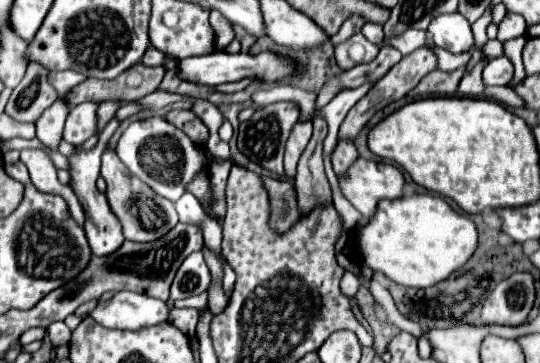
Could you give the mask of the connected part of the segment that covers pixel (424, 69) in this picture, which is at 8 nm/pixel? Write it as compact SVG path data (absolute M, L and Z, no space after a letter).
M427 44L421 46L421 48L417 48L417 50L411 52L411 54L403 56L401 62L397 62L395 68L393 68L385 78L381 78L381 80L349 110L347 118L345 118L343 124L341 124L339 140L355 140L357 134L363 130L363 126L371 120L371 116L373 116L377 110L385 108L387 104L391 104L391 102L395 102L395 100L399 100L399 98L403 98L409 90L413 90L413 88L421 82L423 76L427 76L427 74L433 72L433 70L437 70L437 56L435 56L433 48L427 46Z

